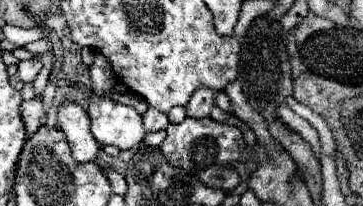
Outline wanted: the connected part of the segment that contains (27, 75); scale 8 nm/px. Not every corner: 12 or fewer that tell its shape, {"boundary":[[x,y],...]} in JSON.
{"boundary":[[19,61],[17,77],[27,85],[43,65],[39,61]]}

